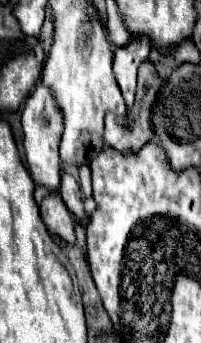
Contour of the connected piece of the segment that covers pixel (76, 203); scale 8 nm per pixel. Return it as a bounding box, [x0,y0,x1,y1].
[60,171,88,223]

